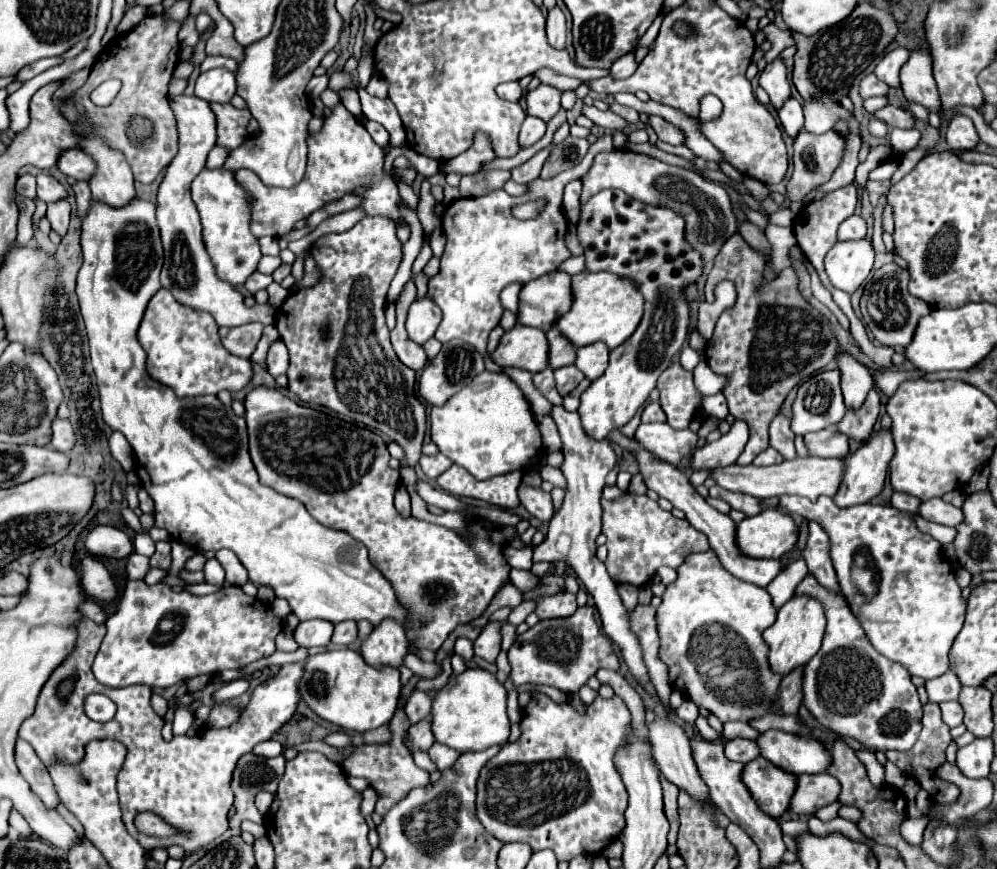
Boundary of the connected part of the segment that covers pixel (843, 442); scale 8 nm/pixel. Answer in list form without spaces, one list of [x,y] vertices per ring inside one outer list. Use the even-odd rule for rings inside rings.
[[[833,428],[809,432],[803,436],[809,456],[817,458],[845,458],[849,454],[849,440],[845,434],[837,434]]]

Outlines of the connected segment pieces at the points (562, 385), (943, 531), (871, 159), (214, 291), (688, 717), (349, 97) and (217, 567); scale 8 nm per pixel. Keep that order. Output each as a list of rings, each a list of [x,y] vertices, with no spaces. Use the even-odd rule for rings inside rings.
[[[561,366],[561,370],[555,370],[555,380],[557,380],[557,390],[561,394],[569,394],[581,380],[583,380],[583,372],[577,366]]]
[[[917,516],[917,528],[919,528],[921,532],[927,532],[929,536],[933,536],[937,542],[951,542],[951,540],[955,538],[955,534],[957,534],[955,528],[921,520],[921,516]]]
[[[879,145],[871,148],[866,160],[860,163],[856,168],[856,183],[864,190],[867,184],[869,172],[875,169],[879,164],[886,161],[893,153],[889,145]]]
[[[175,96],[171,98],[171,106],[173,106],[173,112],[177,114],[179,152],[171,160],[157,194],[157,222],[161,228],[161,240],[165,248],[161,284],[163,288],[171,290],[181,304],[209,312],[215,318],[217,326],[235,328],[249,322],[273,324],[275,310],[267,304],[245,306],[243,294],[235,286],[231,286],[229,282],[223,282],[217,276],[215,266],[203,244],[201,218],[191,200],[191,182],[205,168],[207,154],[217,142],[215,114],[211,106],[205,100],[199,100],[197,96]]]
[[[685,700],[685,702],[675,710],[675,714],[677,714],[681,720],[693,724],[693,722],[697,720],[697,716],[699,716],[699,710],[697,710],[697,706],[695,706],[693,700]]]
[[[351,88],[351,90],[343,90],[343,92],[341,92],[341,102],[345,104],[345,108],[347,108],[353,116],[361,116],[361,114],[363,114],[363,112],[361,112],[359,94],[357,94],[355,88]]]
[[[211,558],[211,560],[207,560],[207,564],[205,564],[205,580],[209,582],[209,584],[215,584],[215,586],[223,586],[223,582],[225,582],[225,570],[223,570],[223,566],[215,560],[215,558]]]

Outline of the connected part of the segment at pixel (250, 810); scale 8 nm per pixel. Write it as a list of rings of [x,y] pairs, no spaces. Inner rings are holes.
[[[249,752],[239,760],[231,782],[235,790],[235,808],[237,808],[237,814],[229,822],[231,828],[239,828],[239,824],[247,818],[257,824],[263,824],[263,816],[253,804],[255,794],[261,790],[269,790],[275,794],[283,770],[285,770],[285,756],[275,756],[267,760]]]

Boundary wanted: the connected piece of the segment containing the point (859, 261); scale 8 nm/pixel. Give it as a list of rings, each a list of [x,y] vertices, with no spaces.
[[[865,238],[861,242],[837,242],[825,258],[825,270],[835,288],[853,294],[873,268],[873,246]]]

